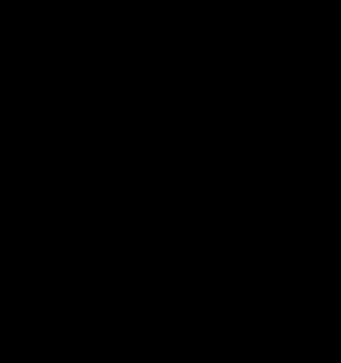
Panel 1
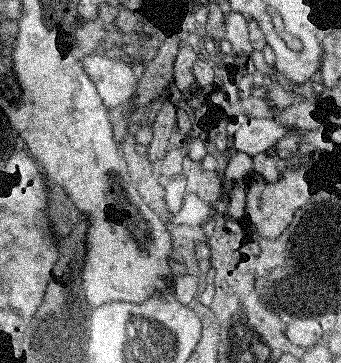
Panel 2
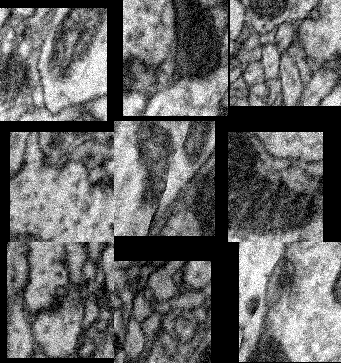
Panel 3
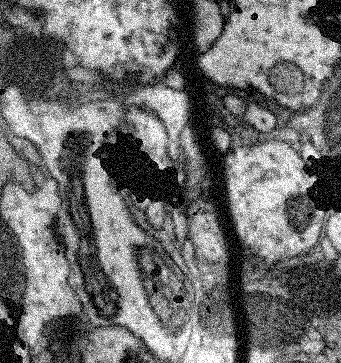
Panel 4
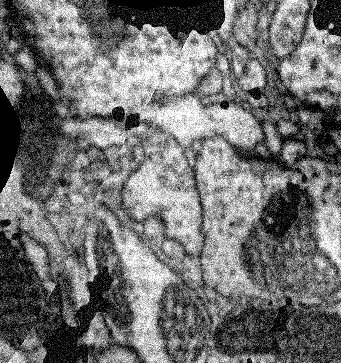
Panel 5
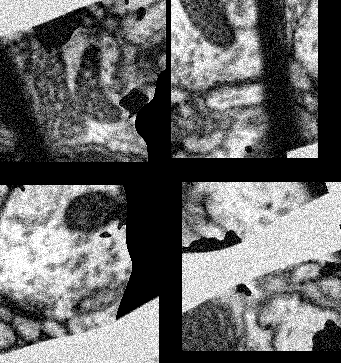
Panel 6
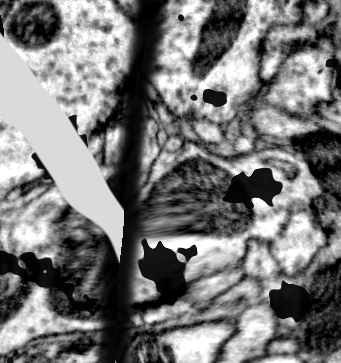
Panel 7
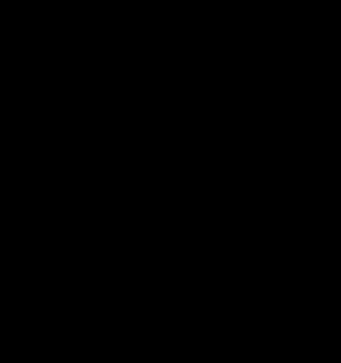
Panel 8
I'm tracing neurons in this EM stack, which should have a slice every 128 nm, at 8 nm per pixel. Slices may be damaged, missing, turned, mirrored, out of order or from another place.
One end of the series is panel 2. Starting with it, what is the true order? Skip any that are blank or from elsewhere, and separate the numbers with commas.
2, 3, 4, 5, 6, 7

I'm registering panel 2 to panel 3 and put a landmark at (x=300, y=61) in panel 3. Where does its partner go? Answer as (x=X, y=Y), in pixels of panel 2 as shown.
(x=164, y=58)

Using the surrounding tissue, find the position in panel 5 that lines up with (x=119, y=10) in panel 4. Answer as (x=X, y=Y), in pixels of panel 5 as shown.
(x=129, y=48)

